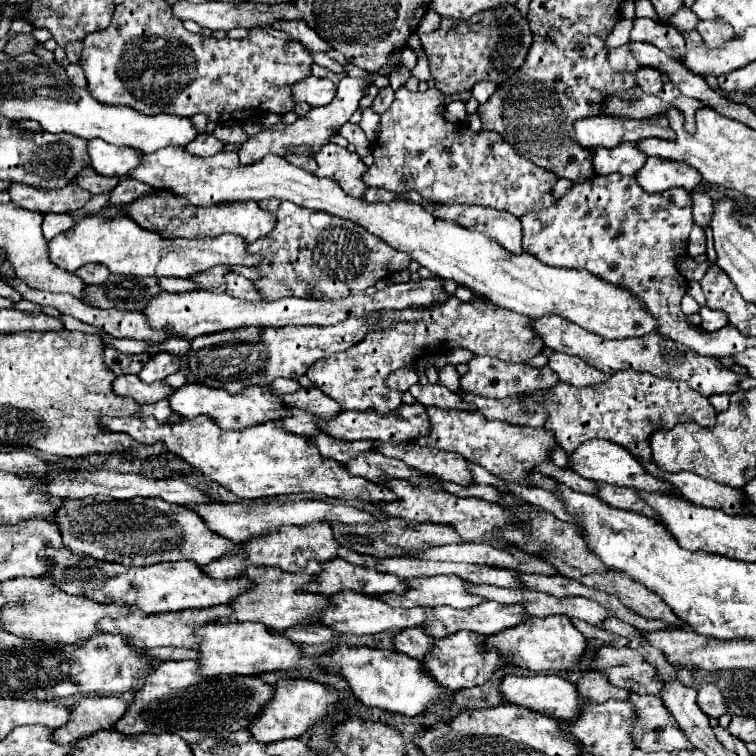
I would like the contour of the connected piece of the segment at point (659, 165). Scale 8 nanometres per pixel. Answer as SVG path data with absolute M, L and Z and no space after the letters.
M648 158L644 168L636 174L636 180L644 188L644 192L650 194L664 192L676 186L682 186L688 192L692 192L702 182L702 176L692 166L678 160L674 162L674 160Z

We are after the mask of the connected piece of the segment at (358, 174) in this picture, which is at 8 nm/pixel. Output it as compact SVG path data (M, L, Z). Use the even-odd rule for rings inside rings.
M326 144L322 152L316 154L316 162L318 162L316 176L336 180L340 188L354 198L362 198L366 194L368 184L362 182L362 176L368 170L368 166L356 152L348 152L346 148L340 148L336 144Z

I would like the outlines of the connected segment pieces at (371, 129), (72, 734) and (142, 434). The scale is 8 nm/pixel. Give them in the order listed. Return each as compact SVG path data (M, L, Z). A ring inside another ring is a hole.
M371 106L362 111L362 119L359 126L365 132L369 141L375 141L377 139L379 123L380 116L372 110Z
M88 696L80 698L72 706L72 720L52 732L52 740L58 744L70 744L86 738L102 728L112 728L114 722L126 712L126 704L112 696Z
M104 416L100 424L106 430L114 432L126 432L130 434L136 442L140 444L156 444L164 442L166 448L192 464L196 470L236 494L238 498L244 500L256 500L258 498L270 498L279 496L288 496L288 494L314 494L314 496L328 496L328 498L340 498L340 500L362 500L362 502L392 502L396 500L396 494L376 482L370 482L362 476L350 474L344 464L336 464L336 460L324 460L320 452L316 452L316 446L308 436L296 436L292 432L286 432L280 422L264 422L258 424L256 428L244 428L244 430L222 430L214 420L208 416L198 416L192 420L180 420L180 422L168 422L160 424L156 418L108 418Z

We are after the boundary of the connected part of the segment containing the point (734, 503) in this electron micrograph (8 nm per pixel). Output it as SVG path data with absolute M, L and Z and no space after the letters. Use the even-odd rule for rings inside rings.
M640 460L640 464L652 474L658 476L670 484L676 486L676 490L686 498L692 500L694 504L706 506L706 508L724 508L724 512L732 512L732 516L738 514L752 514L752 512L744 512L744 508L740 508L740 496L744 496L742 490L734 490L728 488L724 484L706 480L698 474L692 472L678 472L678 474L668 474L662 472L654 462L644 462Z

